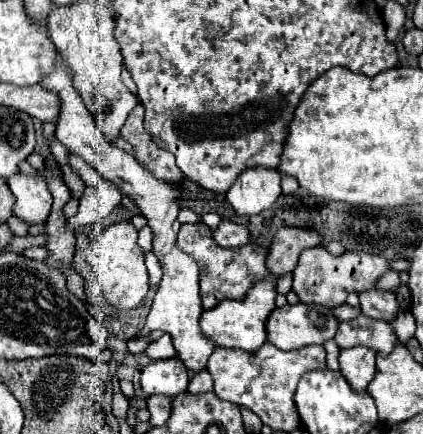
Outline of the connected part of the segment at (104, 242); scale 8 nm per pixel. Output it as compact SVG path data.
M120 221L110 225L90 247L88 263L94 267L100 289L108 303L118 309L134 309L142 303L148 293L148 273L144 265L144 253L138 245L138 231L130 221Z

